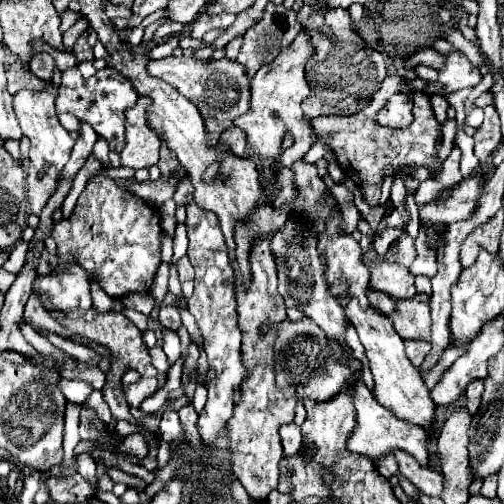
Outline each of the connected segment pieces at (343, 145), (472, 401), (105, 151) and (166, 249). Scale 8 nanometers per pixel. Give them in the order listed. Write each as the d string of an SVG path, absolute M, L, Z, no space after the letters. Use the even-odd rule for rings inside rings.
M388 76L382 82L380 98L372 98L362 108L362 112L352 114L352 116L332 114L332 116L314 118L314 132L328 140L328 144L330 144L332 152L336 154L336 160L338 160L340 168L344 170L346 178L354 180L362 188L364 200L370 206L372 206L372 202L380 200L380 186L384 182L384 168L426 166L432 178L436 178L440 174L440 170L442 170L442 164L438 160L438 148L442 142L442 130L440 128L442 126L434 116L430 98L424 92L416 92L414 88L410 88L408 80L398 78L398 76ZM392 94L406 94L414 102L414 122L410 128L390 130L390 128L384 128L376 122L378 112L382 110L382 106L388 102L388 98Z
M474 380L468 384L466 388L466 408L470 410L470 414L476 414L478 412L478 406L480 406L480 400L482 400L482 392L484 392L484 382L482 380Z
M102 136L96 140L92 154L102 162L102 168L104 168L104 170L108 170L108 168L110 168L110 158L108 158L110 148L108 148L108 142L106 142Z
M161 232L161 261L169 262L173 254L173 238L166 232Z

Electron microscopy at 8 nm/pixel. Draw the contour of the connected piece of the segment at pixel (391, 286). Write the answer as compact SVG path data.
M404 234L398 238L396 248L388 250L384 258L376 258L372 264L368 264L372 278L370 286L376 292L384 292L394 300L414 298L414 276L410 274L410 264L416 258L414 240Z

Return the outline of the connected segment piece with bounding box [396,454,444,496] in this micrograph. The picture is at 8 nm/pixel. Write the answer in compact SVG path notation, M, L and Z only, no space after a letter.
M396 454L396 460L400 466L400 472L416 488L420 488L428 496L442 496L442 490L444 490L444 474L442 472L418 466L418 462L414 458L410 458L410 454Z

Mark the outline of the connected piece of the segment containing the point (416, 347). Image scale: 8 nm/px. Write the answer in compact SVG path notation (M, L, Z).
M404 340L404 346L406 346L406 356L410 358L410 362L414 366L420 366L424 356L430 352L430 342L422 342L422 340Z

